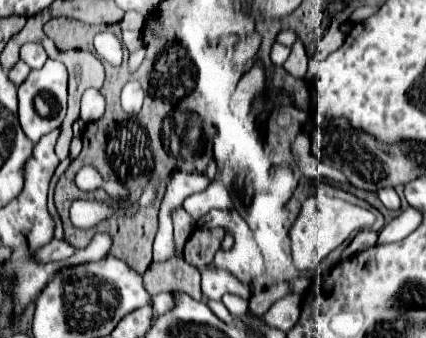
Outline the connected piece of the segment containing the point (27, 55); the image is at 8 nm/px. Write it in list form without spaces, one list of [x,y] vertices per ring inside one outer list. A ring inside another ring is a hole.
[[[25,44],[25,46],[21,48],[21,60],[23,60],[29,68],[39,70],[39,68],[43,68],[45,62],[47,62],[47,52],[43,50],[41,44]]]

